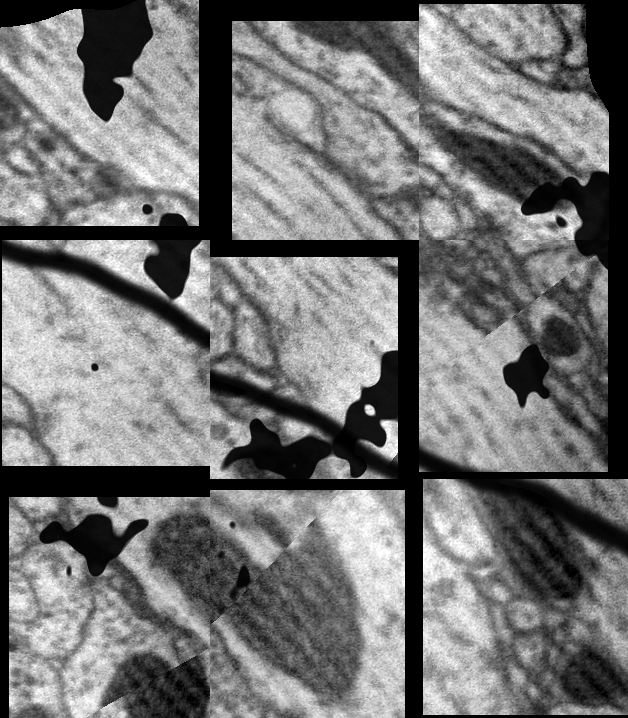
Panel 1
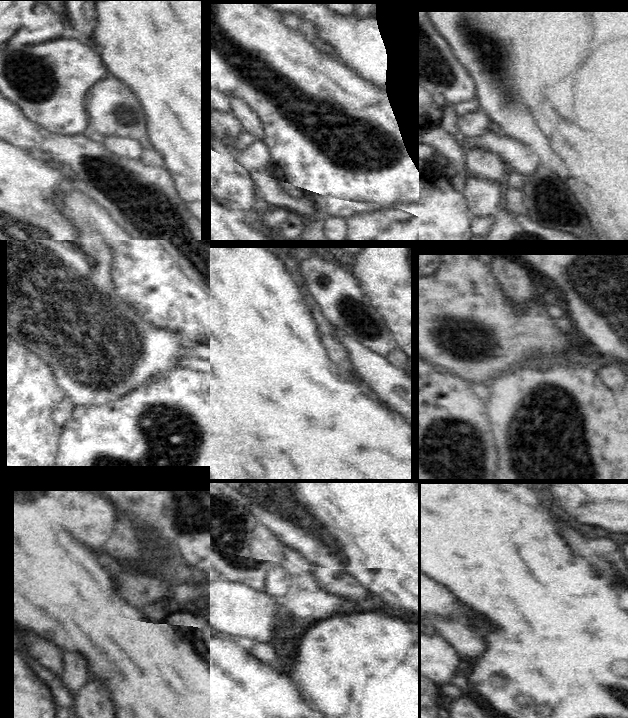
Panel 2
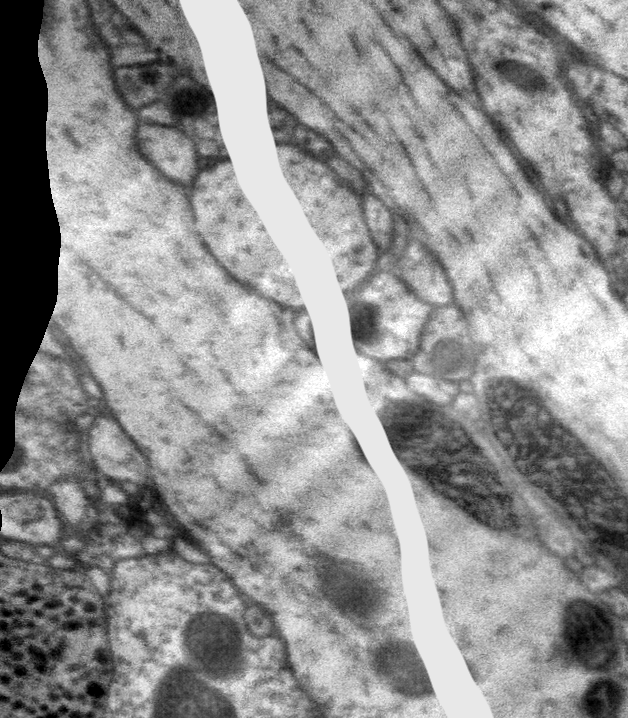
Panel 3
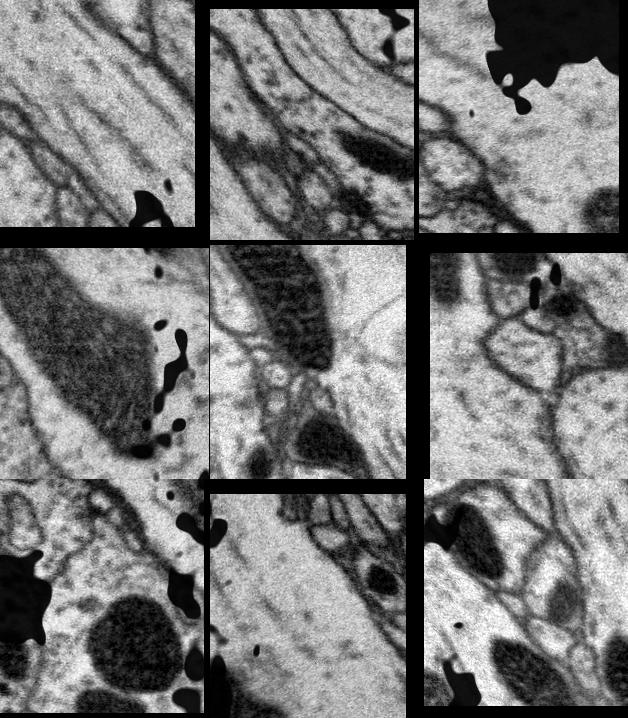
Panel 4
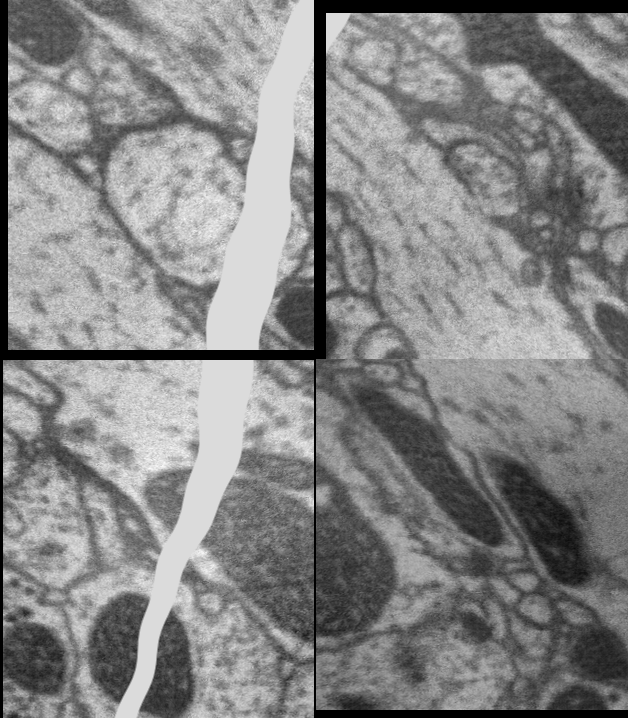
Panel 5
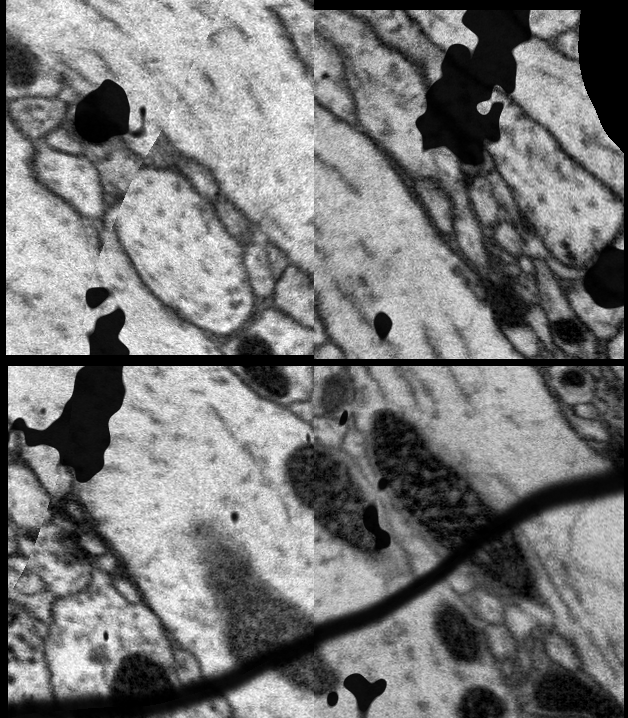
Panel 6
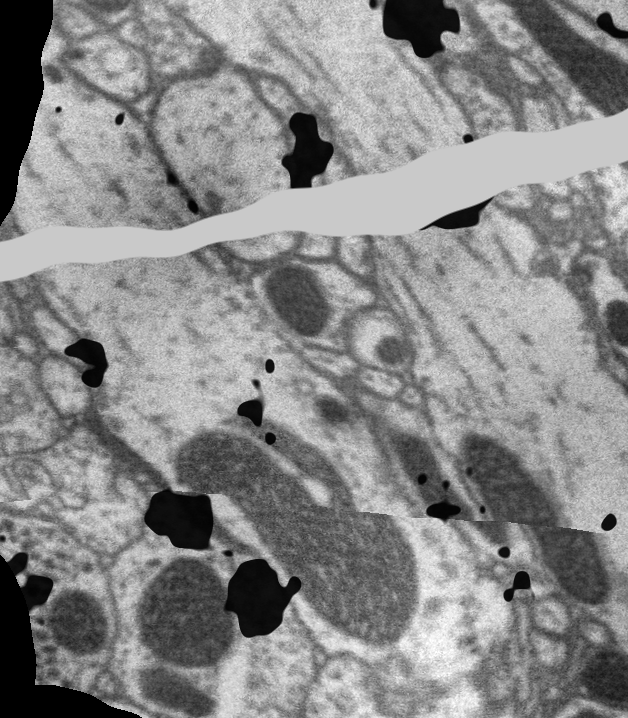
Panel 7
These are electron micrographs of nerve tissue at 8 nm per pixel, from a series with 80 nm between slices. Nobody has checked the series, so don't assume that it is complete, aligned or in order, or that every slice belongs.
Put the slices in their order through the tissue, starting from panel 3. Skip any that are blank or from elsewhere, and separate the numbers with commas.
3, 6, 4, 1, 7, 5, 2

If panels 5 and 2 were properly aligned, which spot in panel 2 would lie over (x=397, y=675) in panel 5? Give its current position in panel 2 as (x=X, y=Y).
(x=156, y=442)

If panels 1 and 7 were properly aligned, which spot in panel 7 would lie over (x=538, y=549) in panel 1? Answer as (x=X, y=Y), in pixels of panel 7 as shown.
(x=575, y=555)

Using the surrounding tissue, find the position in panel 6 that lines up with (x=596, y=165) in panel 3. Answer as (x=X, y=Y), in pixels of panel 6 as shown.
(x=475, y=188)

